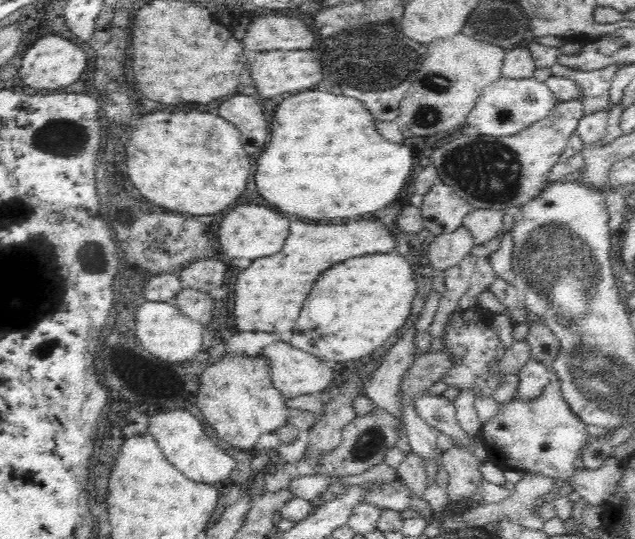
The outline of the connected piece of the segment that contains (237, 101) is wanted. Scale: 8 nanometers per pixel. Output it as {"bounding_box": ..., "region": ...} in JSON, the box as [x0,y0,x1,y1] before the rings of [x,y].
{"bounding_box":[220,96,268,154],"region":[[[230,96],[220,106],[220,116],[238,126],[248,154],[258,152],[268,138],[268,122],[260,104],[252,96]]]}

